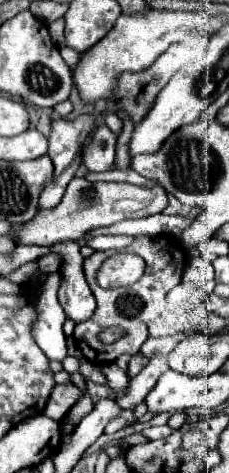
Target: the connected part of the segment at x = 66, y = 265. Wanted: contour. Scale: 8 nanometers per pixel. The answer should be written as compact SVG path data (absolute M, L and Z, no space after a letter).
M59 242L51 246L53 252L61 256L61 288L59 304L65 310L65 316L75 324L91 318L95 310L95 296L91 294L85 276L83 276L83 256L77 242Z

